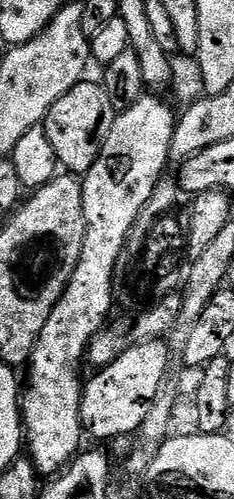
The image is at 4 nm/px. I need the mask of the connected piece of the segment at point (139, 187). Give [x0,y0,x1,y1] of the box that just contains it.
[21,95,178,479]

